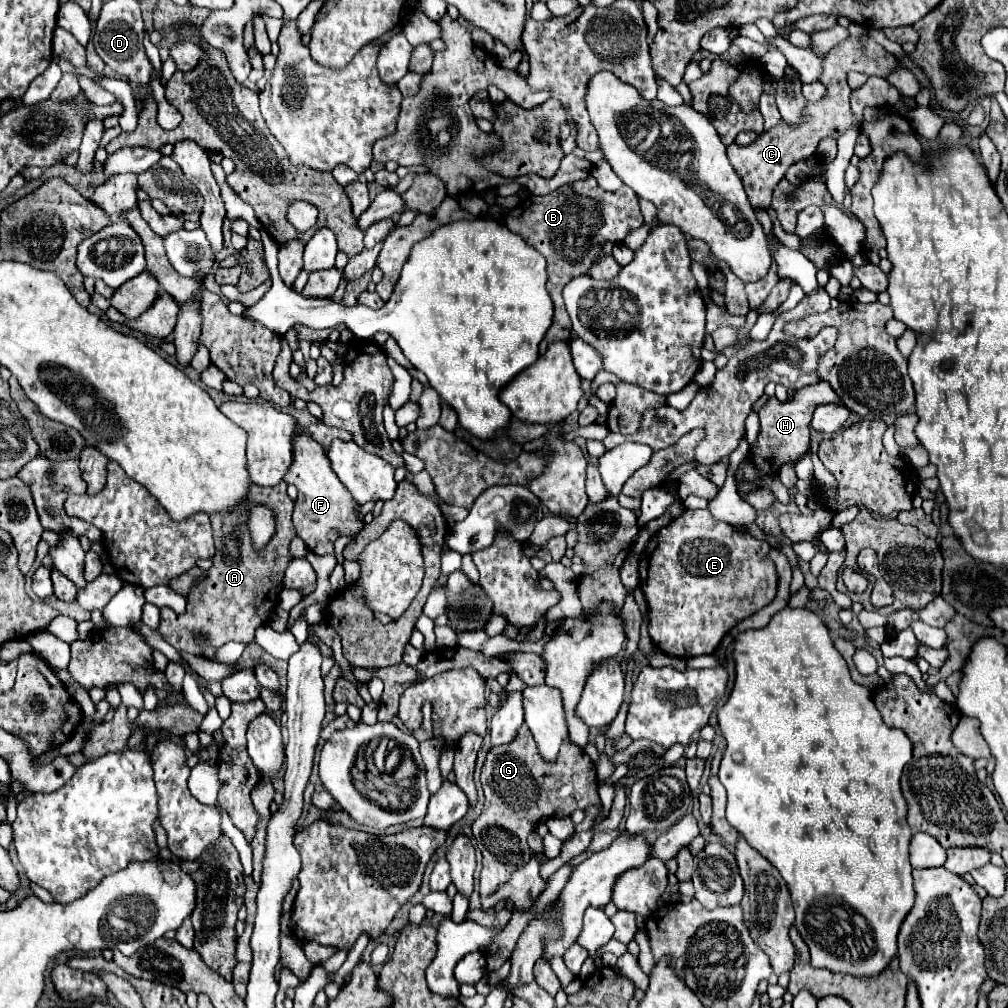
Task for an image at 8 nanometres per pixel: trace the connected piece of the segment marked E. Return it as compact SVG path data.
M684 510L682 516L656 532L640 554L640 588L648 600L648 632L656 648L680 658L714 654L726 632L774 600L778 576L772 560L766 556L768 550L768 542L738 532L726 522L716 522L708 510Z

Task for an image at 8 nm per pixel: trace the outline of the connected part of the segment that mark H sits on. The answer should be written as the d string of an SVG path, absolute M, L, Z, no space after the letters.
M820 382L814 386L806 386L796 390L794 398L780 402L778 398L768 398L768 402L758 410L760 416L760 434L756 442L750 446L750 462L758 470L762 478L774 478L778 476L780 468L784 464L796 464L800 456L808 450L810 444L810 420L812 410L826 402L842 402L838 400L838 394L830 388L828 382Z

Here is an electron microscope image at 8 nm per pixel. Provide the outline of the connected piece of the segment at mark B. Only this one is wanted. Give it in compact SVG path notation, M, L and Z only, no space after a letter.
M594 176L578 180L550 192L548 196L528 196L506 214L506 226L524 236L548 262L548 292L554 302L554 322L540 342L540 354L548 350L552 342L570 342L572 324L562 302L562 288L576 276L588 276L590 268L604 256L604 244L618 244L630 230L642 226L642 214L638 196L630 188L622 186L616 192L606 192L598 186Z

